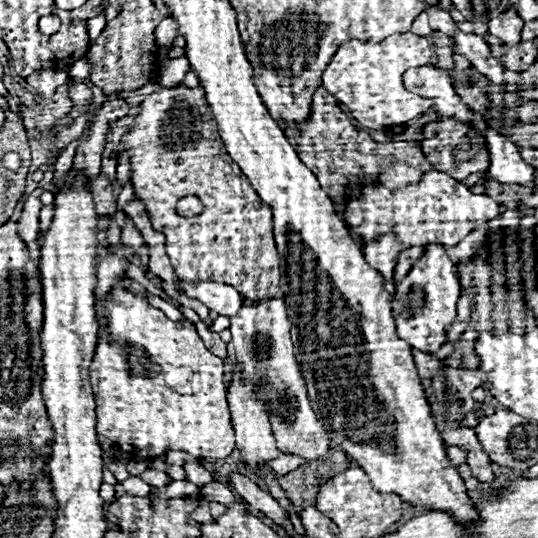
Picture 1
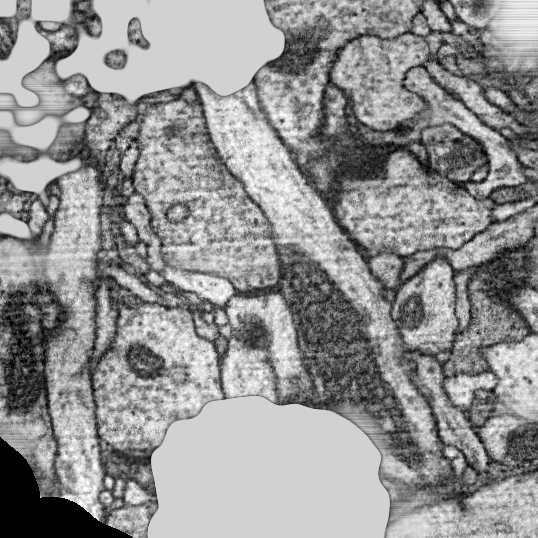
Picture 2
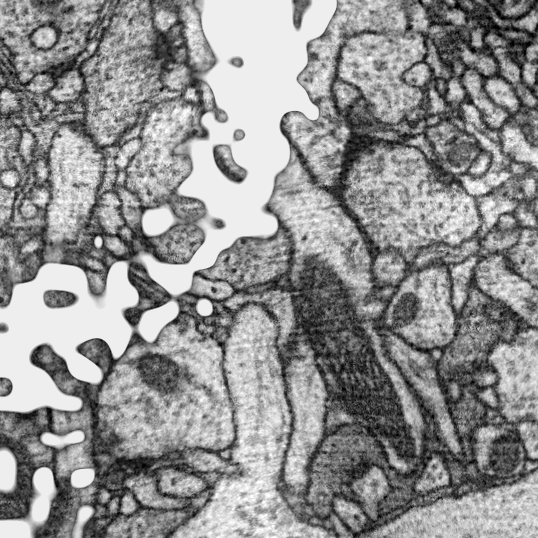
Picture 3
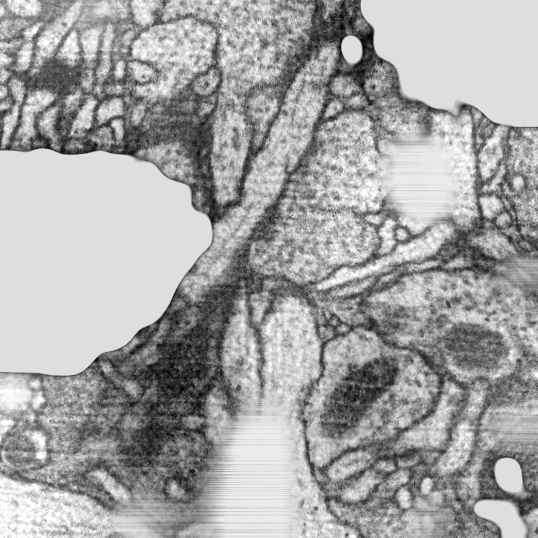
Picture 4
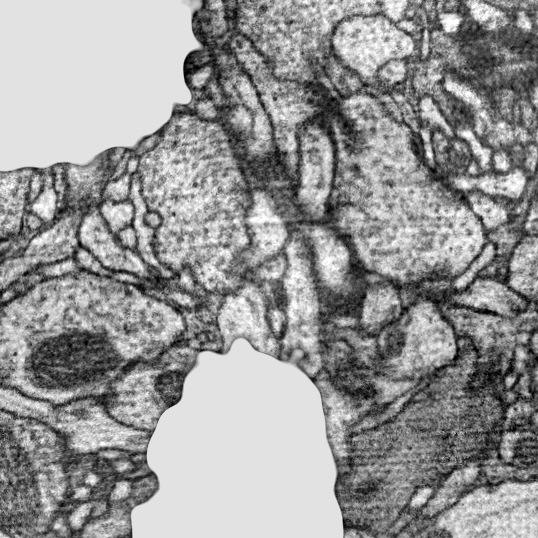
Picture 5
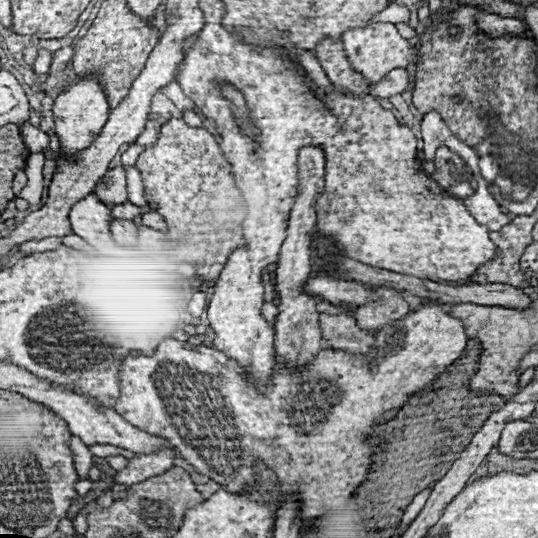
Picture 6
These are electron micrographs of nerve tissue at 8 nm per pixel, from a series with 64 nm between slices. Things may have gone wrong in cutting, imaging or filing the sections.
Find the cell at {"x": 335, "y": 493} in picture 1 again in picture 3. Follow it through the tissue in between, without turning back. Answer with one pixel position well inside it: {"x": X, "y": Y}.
{"x": 375, "y": 483}

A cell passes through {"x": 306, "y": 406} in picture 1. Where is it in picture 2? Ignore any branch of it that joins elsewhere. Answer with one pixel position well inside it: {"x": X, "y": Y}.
{"x": 272, "y": 310}

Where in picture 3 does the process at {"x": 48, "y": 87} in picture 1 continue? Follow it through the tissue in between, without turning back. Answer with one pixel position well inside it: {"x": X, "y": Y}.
{"x": 41, "y": 85}

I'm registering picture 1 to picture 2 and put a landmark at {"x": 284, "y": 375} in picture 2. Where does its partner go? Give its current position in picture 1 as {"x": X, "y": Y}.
{"x": 282, "y": 386}

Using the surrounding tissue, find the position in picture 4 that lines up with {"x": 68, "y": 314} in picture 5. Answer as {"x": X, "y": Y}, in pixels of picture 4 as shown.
{"x": 476, "y": 305}

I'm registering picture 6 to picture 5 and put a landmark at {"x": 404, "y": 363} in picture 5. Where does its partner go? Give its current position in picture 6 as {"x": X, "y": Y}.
{"x": 411, "y": 355}

